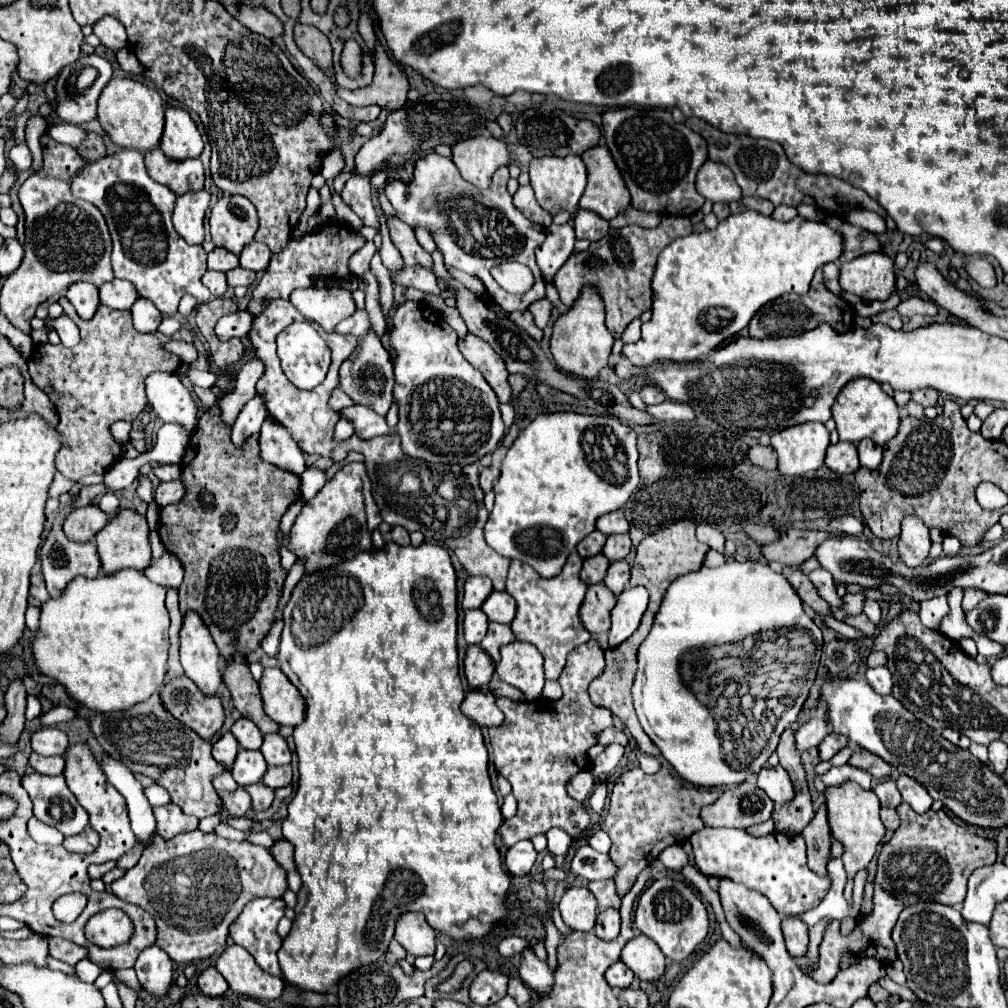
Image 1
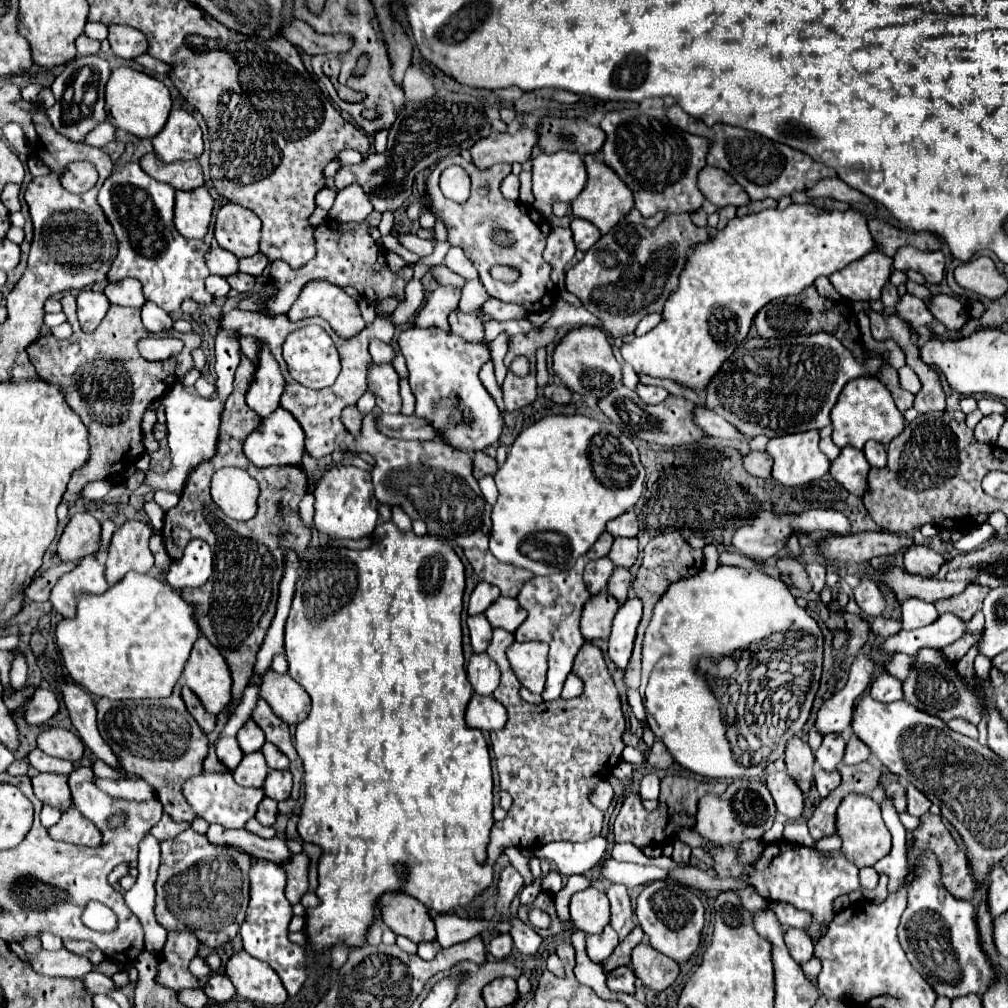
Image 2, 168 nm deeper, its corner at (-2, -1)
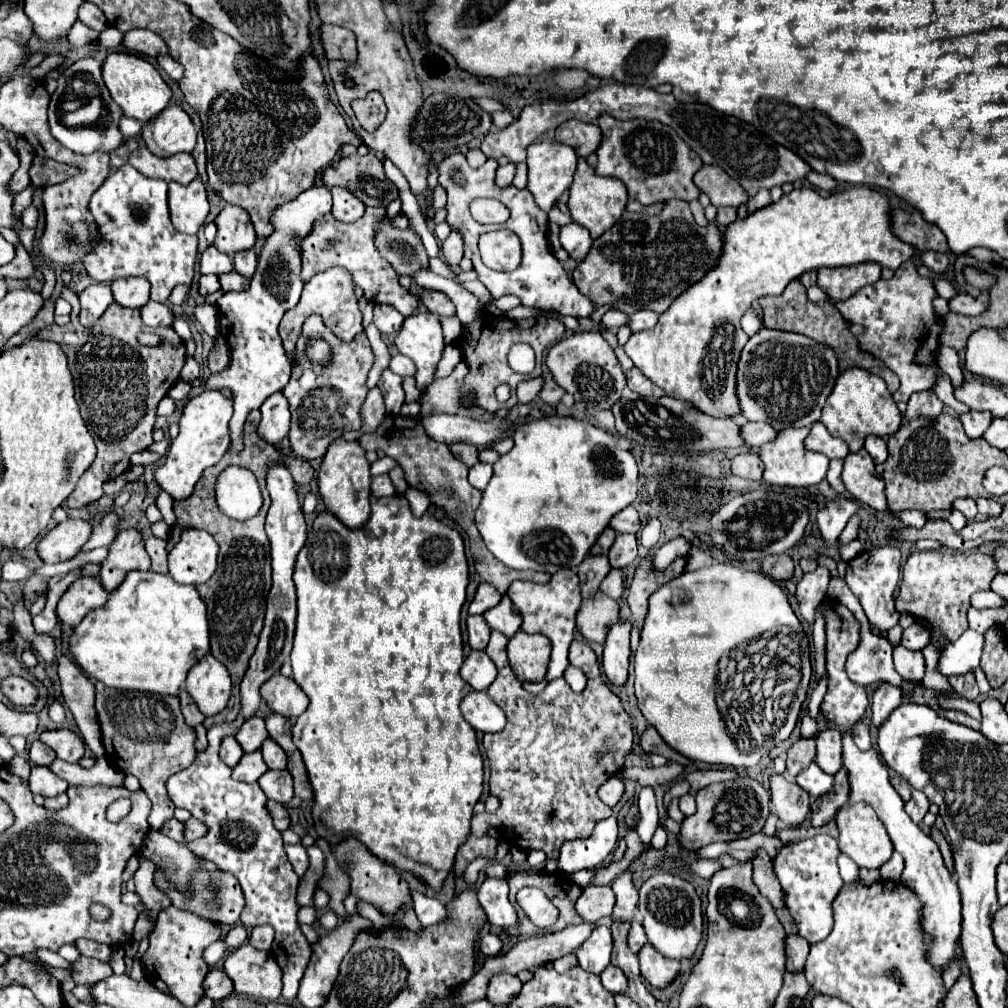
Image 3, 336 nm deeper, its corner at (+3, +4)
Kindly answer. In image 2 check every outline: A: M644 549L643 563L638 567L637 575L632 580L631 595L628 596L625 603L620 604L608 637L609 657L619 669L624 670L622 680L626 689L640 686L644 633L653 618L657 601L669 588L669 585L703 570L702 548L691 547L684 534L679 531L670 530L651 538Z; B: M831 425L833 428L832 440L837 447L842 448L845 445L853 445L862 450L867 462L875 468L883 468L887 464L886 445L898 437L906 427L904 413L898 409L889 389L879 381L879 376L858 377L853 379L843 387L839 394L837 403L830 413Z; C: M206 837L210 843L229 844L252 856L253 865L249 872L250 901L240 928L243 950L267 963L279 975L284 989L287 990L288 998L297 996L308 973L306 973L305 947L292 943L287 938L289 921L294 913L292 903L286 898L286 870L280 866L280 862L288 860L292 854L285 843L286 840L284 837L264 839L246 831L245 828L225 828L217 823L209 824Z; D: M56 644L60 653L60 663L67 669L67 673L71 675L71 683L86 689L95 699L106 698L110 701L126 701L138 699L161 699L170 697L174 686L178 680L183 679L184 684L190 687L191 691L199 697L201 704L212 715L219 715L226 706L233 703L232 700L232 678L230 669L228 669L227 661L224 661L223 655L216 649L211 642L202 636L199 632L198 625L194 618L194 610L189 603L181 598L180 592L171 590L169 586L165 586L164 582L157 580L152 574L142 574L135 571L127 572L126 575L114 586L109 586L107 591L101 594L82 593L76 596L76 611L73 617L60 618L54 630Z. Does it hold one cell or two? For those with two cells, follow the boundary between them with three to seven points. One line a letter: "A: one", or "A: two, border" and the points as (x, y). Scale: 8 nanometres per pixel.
A: two, border (631, 595), (636, 595), (642, 601), (642, 613), (636, 626), (632, 651), (624, 669)
B: two, border (885, 446), (880, 442), (870, 439), (862, 449)
C: two, border (252, 856), (272, 860), (279, 864)
D: two, border (200, 634), (193, 642), (189, 656), (182, 668), (182, 678)

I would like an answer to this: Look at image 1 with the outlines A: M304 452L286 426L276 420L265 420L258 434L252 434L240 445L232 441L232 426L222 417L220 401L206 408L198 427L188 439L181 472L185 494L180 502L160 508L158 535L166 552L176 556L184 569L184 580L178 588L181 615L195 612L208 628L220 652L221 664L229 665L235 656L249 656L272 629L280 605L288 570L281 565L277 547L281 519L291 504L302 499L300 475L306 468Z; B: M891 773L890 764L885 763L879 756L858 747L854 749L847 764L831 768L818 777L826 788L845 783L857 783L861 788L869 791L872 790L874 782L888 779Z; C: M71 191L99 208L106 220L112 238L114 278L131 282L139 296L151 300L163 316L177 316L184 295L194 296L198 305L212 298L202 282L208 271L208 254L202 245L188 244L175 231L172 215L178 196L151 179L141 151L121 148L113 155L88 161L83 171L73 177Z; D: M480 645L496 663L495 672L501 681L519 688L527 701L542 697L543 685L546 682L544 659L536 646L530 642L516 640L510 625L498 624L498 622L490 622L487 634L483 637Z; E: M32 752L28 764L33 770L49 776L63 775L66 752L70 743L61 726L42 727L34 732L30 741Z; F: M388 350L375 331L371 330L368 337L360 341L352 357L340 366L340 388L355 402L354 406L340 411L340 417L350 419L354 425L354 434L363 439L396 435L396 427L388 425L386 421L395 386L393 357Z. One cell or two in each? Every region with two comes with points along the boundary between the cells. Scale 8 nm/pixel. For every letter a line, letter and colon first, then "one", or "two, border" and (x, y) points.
A: two, border (257, 434), (257, 455), (259, 458), (299, 476)
B: two, border (848, 764), (859, 767), (866, 772), (873, 782)
C: one
D: two, border (515, 639), (506, 643), (499, 650), (500, 659), (498, 663)
E: two, border (32, 751), (34, 750), (40, 755), (45, 756), (62, 755), (65, 757)
F: two, border (355, 404), (368, 405), (379, 414), (385, 416)

